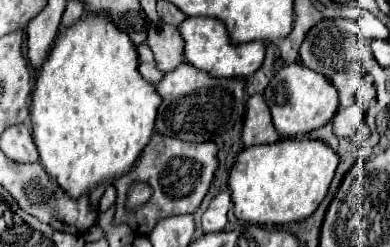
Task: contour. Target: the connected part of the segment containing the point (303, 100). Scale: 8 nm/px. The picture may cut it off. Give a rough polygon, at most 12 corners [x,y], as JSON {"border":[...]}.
{"border":[[300,62],[264,90],[284,138],[332,120],[336,88]]}

